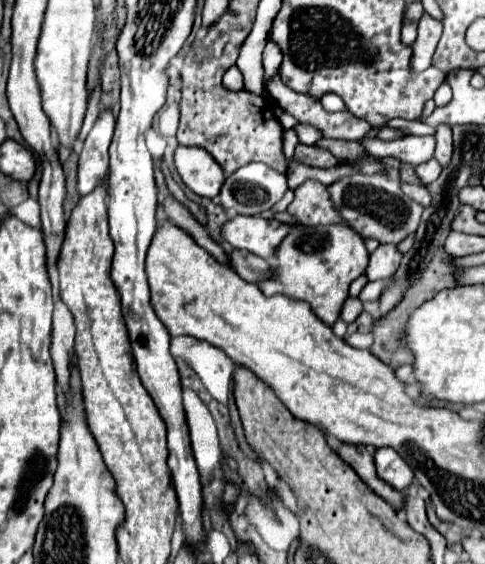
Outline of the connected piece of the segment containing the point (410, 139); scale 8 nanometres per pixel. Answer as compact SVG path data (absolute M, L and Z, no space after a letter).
M406 135L404 139L396 139L396 141L382 141L375 137L374 139L362 139L360 143L374 157L396 157L402 163L410 163L414 167L432 159L434 145L436 145L432 135L428 137Z

